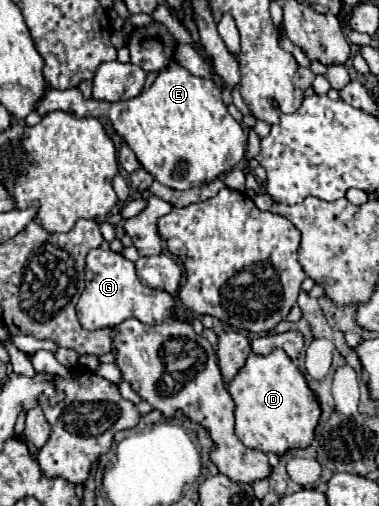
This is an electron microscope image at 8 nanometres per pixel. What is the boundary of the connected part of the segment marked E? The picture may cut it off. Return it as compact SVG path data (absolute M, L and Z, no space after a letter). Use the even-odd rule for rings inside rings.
M172 64L168 70L162 70L146 92L126 102L84 100L78 88L46 88L46 94L36 102L36 110L40 116L54 110L66 112L74 118L106 116L136 154L142 168L150 172L154 180L174 190L204 186L224 172L230 172L246 154L246 134L228 114L216 84L212 80L192 76L180 64Z

